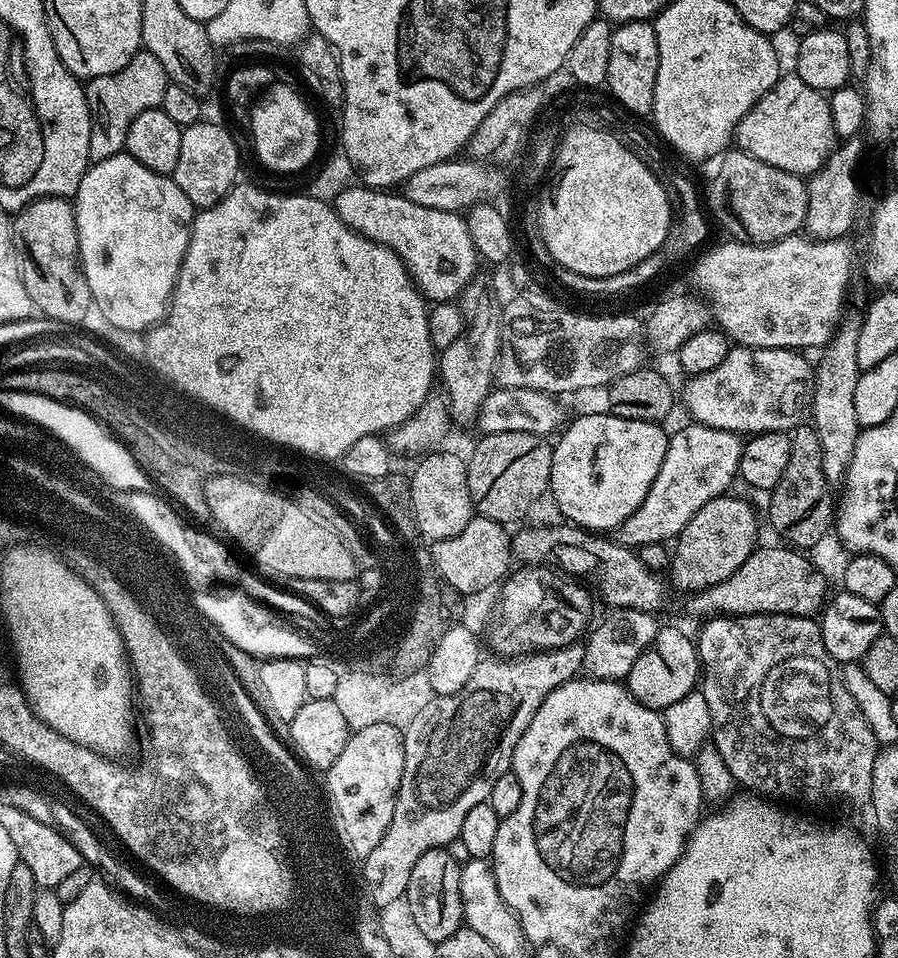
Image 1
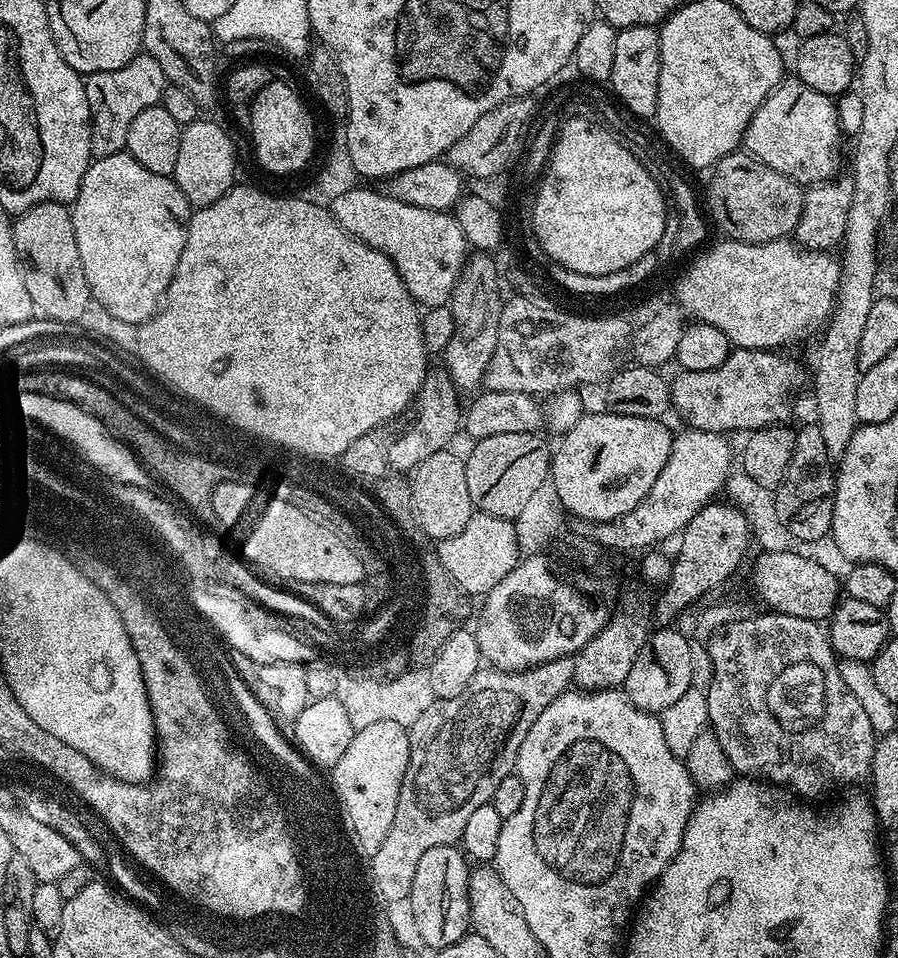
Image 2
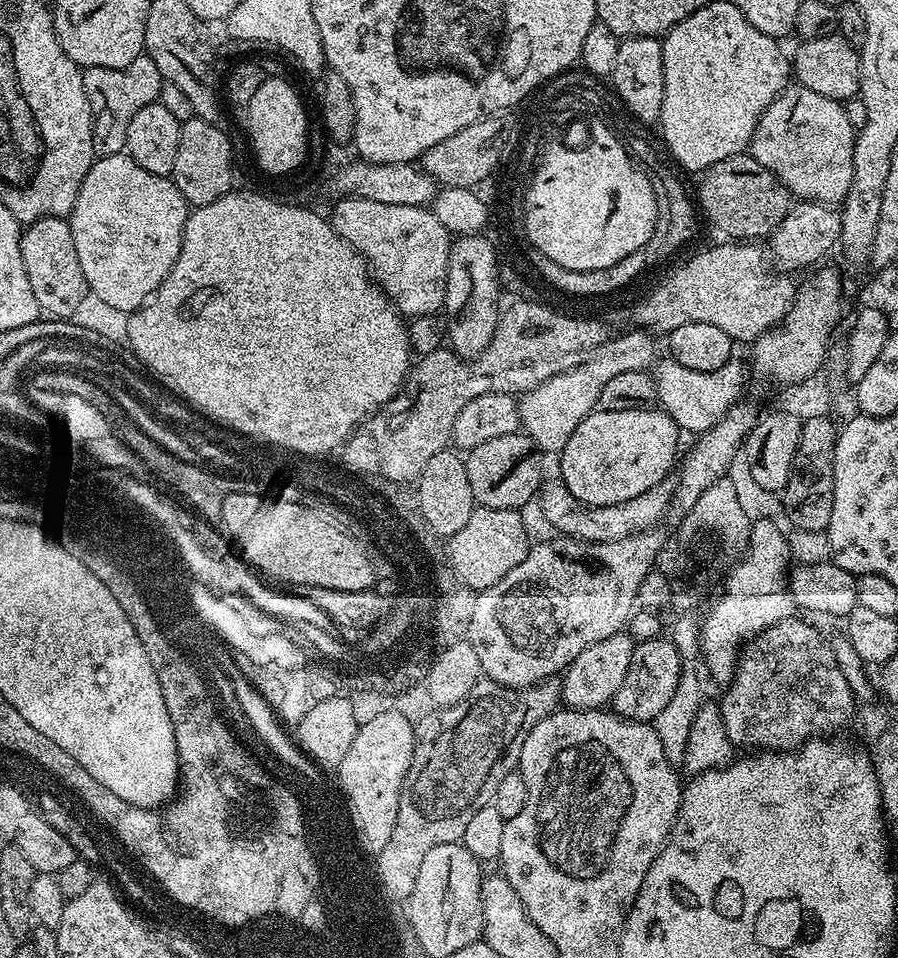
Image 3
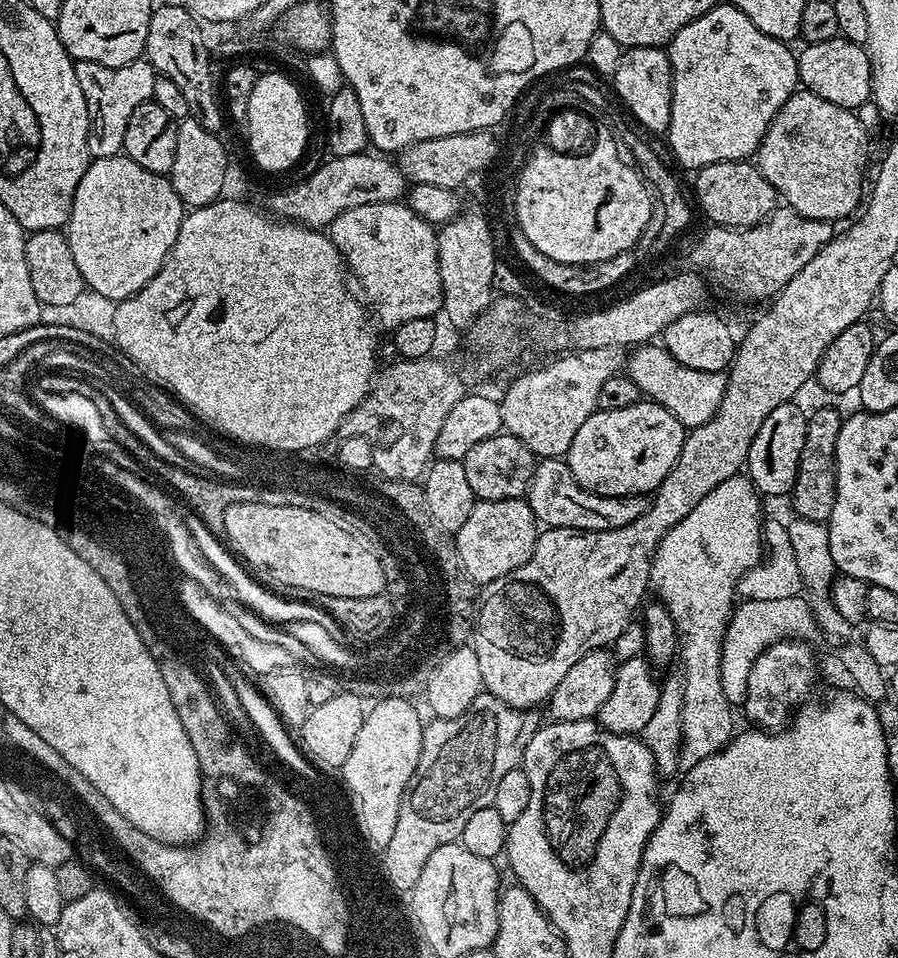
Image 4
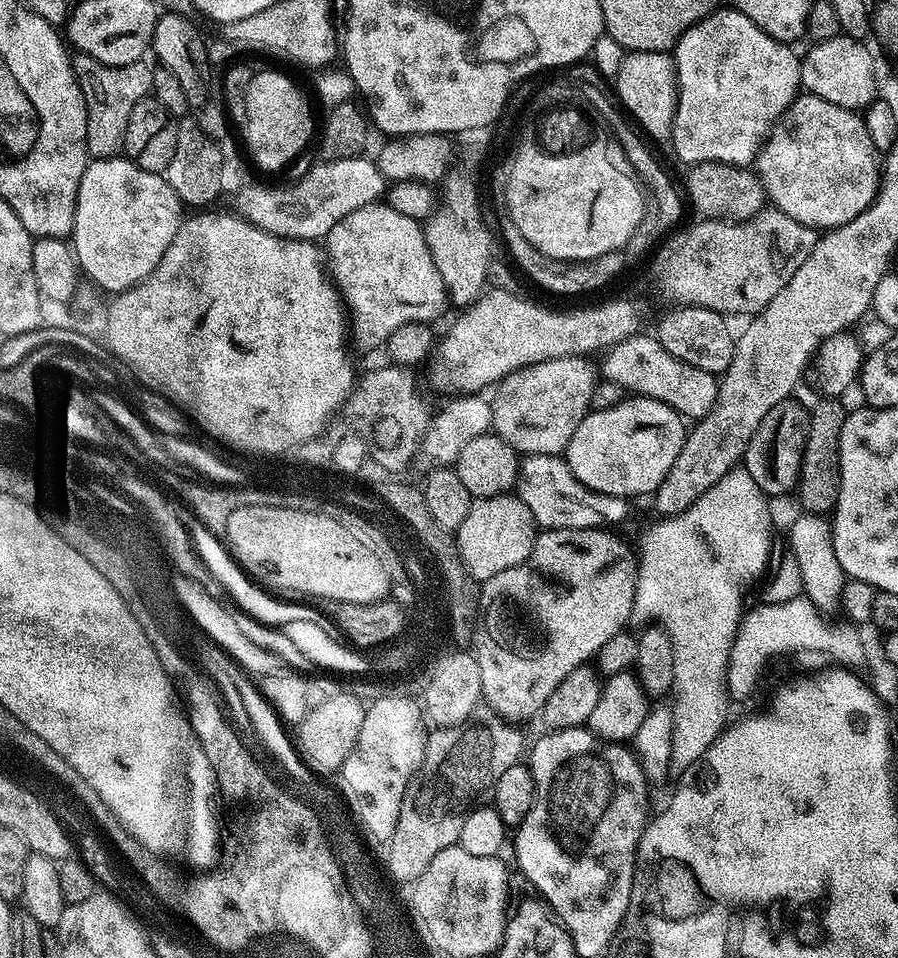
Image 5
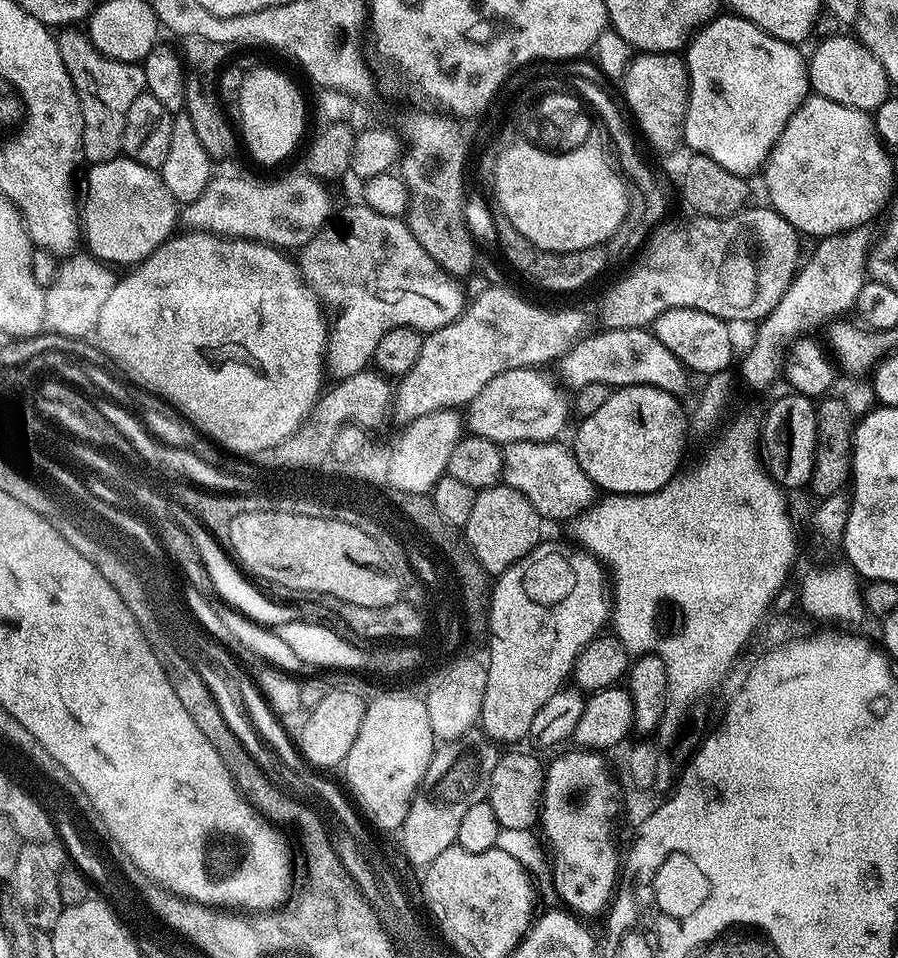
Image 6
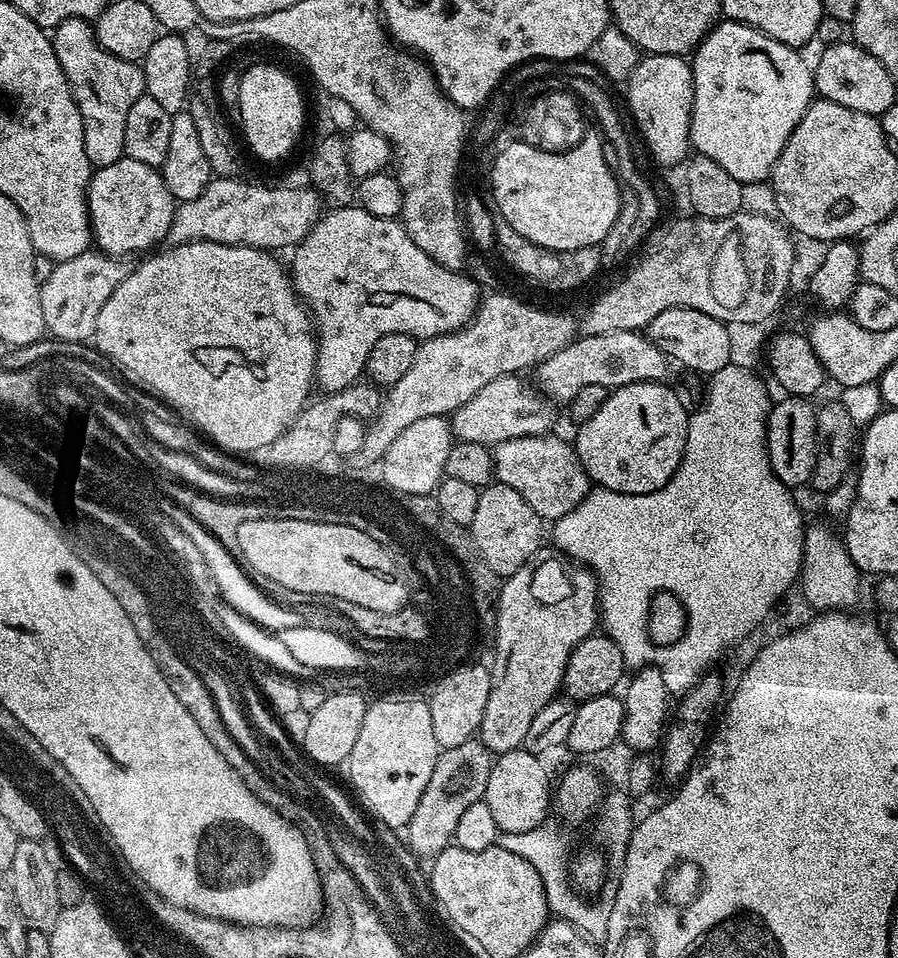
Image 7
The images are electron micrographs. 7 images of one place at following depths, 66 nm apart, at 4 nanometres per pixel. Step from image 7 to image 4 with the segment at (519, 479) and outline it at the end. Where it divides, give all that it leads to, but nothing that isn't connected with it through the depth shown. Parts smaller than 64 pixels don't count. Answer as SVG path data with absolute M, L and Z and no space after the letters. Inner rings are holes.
M540 458L535 461L532 476L528 479L526 499L541 525L548 528L577 528L587 532L624 528L643 516L650 507L643 495L599 496L586 490L576 481L564 458Z

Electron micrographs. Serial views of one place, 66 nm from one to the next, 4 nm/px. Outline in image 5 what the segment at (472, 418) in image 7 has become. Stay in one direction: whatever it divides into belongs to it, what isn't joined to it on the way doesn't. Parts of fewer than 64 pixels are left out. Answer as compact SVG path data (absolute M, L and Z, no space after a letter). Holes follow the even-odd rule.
M567 356L554 358L546 362L531 364L520 368L504 377L495 385L496 397L491 397L492 427L491 431L501 436L510 447L524 456L558 456L568 451L570 438L574 438L574 430L584 421L592 408L592 391L598 383L598 372L588 365L589 361L582 356Z

